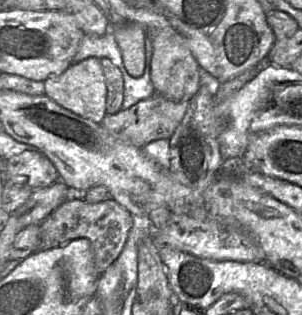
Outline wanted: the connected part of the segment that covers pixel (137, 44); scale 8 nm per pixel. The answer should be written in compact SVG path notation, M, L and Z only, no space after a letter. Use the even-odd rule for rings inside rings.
M129 22L112 29L126 70L131 76L140 77L145 69L146 30L138 24Z

